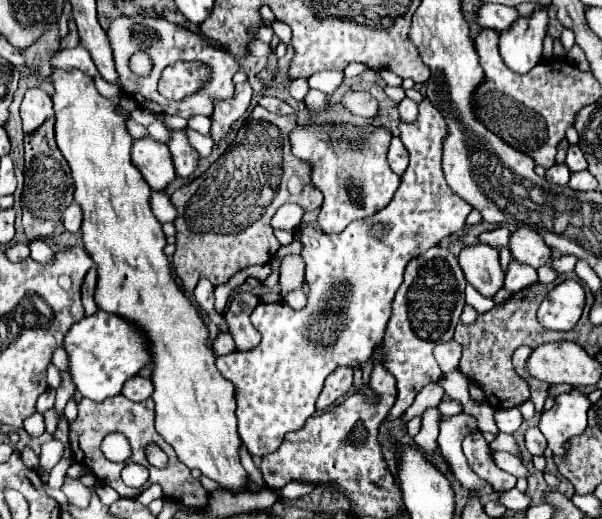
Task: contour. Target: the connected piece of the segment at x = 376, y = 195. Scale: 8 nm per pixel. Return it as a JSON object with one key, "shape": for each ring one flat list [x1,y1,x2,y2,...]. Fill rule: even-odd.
{"shape":[[315,123,299,125,291,133,291,145,293,145,295,157,311,163,311,179,313,179,315,187,325,195,325,201,323,201,319,217,317,217,321,229,325,233,341,233,349,223,353,223,357,219,367,219,367,217,375,215,377,211,381,211,383,207,387,207,399,187,399,177,391,171,391,167,387,163,387,149,391,143,391,131,387,131,385,127,371,127,371,133,365,139,365,145,361,149,349,149,347,143,343,143,343,141,331,141,327,137,329,129,337,129,337,127,315,125]]}

